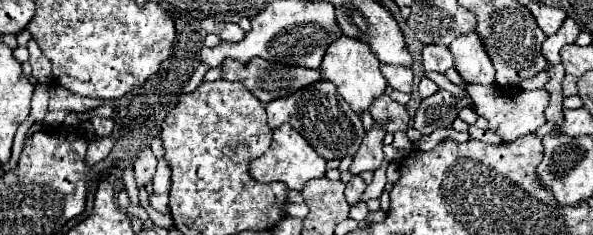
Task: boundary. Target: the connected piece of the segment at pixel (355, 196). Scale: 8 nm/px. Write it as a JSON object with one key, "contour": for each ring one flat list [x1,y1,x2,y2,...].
{"contour":[[356,175,356,177,346,185,346,201,348,201,350,205,360,203,360,197,362,197,364,189,366,189,366,183,362,181,362,177]]}

